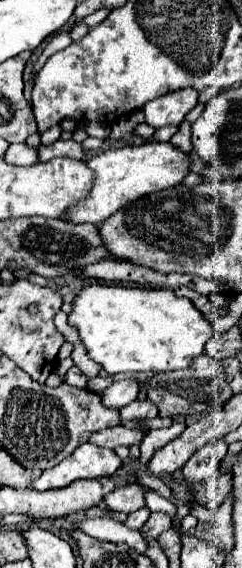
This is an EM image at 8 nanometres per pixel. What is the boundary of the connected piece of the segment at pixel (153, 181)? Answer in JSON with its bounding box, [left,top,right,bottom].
[67,141,191,223]

